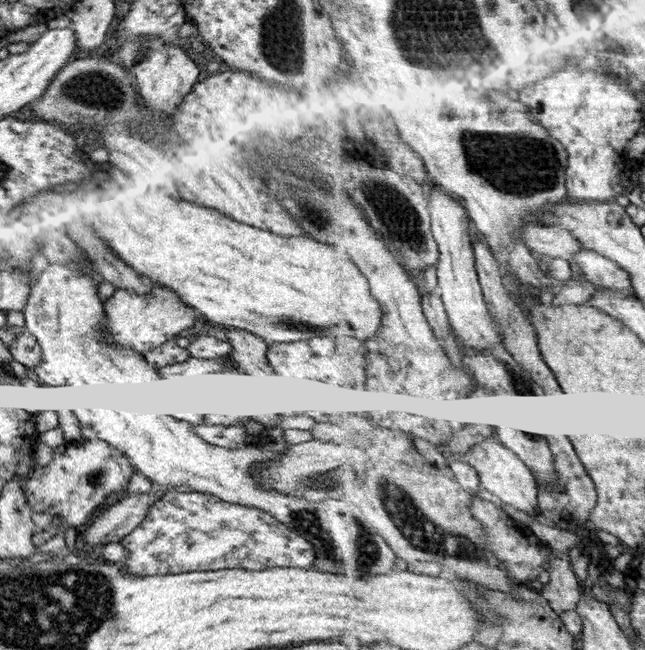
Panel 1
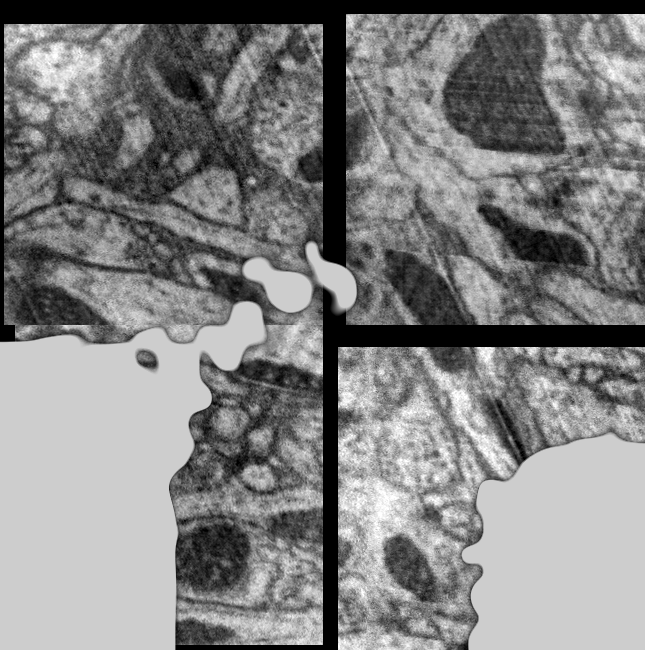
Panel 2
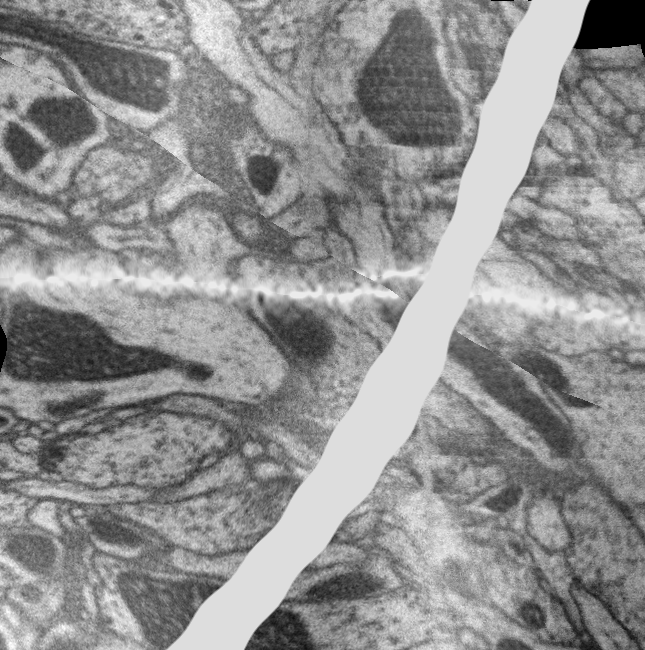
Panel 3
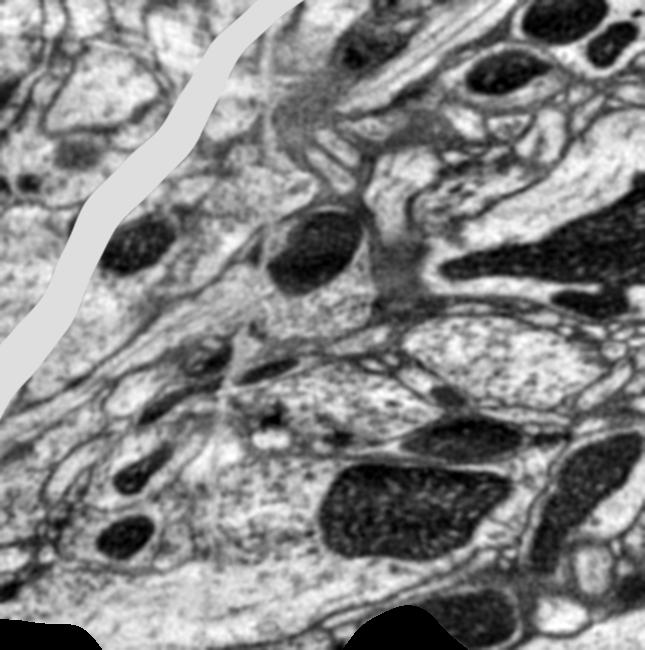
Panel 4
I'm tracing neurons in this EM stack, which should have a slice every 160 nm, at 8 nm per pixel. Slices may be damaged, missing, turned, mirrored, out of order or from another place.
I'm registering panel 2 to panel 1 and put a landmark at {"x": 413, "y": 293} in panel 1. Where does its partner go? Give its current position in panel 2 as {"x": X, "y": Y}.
{"x": 441, "y": 382}

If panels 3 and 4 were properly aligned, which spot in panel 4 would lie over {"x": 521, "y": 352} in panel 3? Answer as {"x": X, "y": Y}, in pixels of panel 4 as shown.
{"x": 134, "y": 237}

